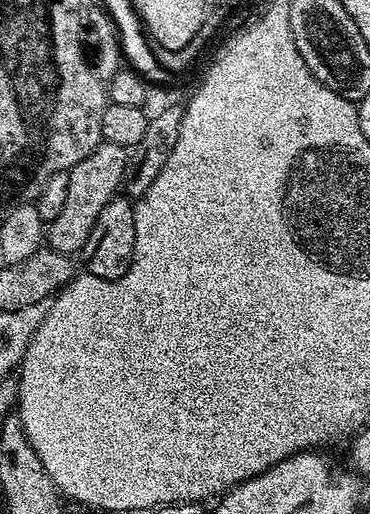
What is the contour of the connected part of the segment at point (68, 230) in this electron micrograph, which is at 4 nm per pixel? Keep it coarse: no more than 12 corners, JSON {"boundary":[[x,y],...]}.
{"boundary":[[99,144],[68,172],[46,247],[82,253],[93,222],[124,187],[129,152]]}

